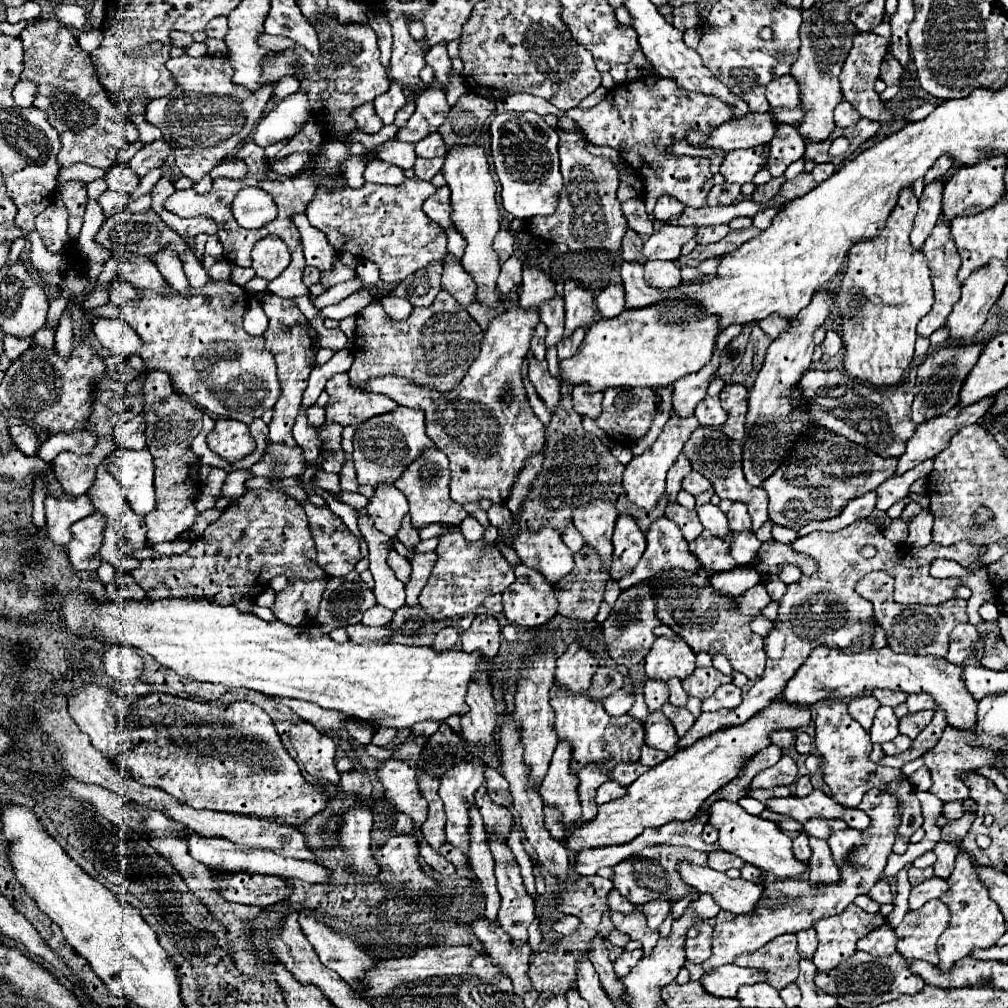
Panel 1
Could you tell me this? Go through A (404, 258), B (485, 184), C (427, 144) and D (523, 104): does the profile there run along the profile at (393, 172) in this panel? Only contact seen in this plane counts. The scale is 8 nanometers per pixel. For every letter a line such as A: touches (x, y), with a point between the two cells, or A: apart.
A: touches (386, 184)
B: apart
C: apart
D: apart

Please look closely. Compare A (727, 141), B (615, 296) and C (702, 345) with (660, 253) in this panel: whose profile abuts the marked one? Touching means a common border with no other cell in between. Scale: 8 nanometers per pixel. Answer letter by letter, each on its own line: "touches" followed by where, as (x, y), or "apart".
A: apart
B: apart
C: apart

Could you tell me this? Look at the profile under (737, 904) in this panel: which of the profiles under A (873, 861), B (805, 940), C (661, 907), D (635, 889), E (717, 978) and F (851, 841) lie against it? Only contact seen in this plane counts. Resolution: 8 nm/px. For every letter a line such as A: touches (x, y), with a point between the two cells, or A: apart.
A: touches (746, 913)
B: apart
C: apart
D: touches (686, 881)
E: apart
F: apart

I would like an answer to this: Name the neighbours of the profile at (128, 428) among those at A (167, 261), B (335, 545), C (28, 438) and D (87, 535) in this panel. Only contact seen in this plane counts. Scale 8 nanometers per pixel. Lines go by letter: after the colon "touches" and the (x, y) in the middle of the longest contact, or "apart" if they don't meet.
A: apart
B: apart
C: apart
D: apart

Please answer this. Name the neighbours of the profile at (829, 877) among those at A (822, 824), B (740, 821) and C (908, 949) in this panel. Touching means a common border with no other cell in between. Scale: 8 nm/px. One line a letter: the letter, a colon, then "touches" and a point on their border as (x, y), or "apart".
A: touches (819, 840)
B: touches (808, 869)
C: apart

